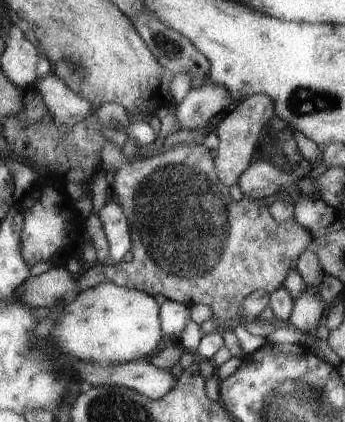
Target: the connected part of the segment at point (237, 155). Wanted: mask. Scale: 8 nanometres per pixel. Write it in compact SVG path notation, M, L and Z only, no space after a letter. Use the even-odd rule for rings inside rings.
M252 94L235 103L233 107L230 107L215 120L214 134L217 136L219 143L216 148L217 154L212 161L218 181L227 188L235 184L239 175L249 166L251 157L257 150L259 130L273 116L273 107L274 104L267 95Z

